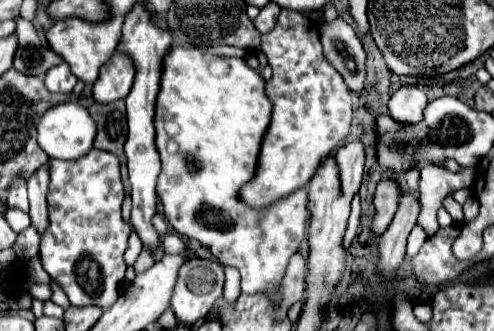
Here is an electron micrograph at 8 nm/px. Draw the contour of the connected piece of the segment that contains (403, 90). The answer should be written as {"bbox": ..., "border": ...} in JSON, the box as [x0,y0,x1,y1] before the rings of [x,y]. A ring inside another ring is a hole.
{"bbox":[389,85,427,121],"border":[[[401,85],[399,91],[395,91],[389,97],[389,113],[397,121],[421,121],[421,113],[427,105],[427,95],[417,85]]]}

